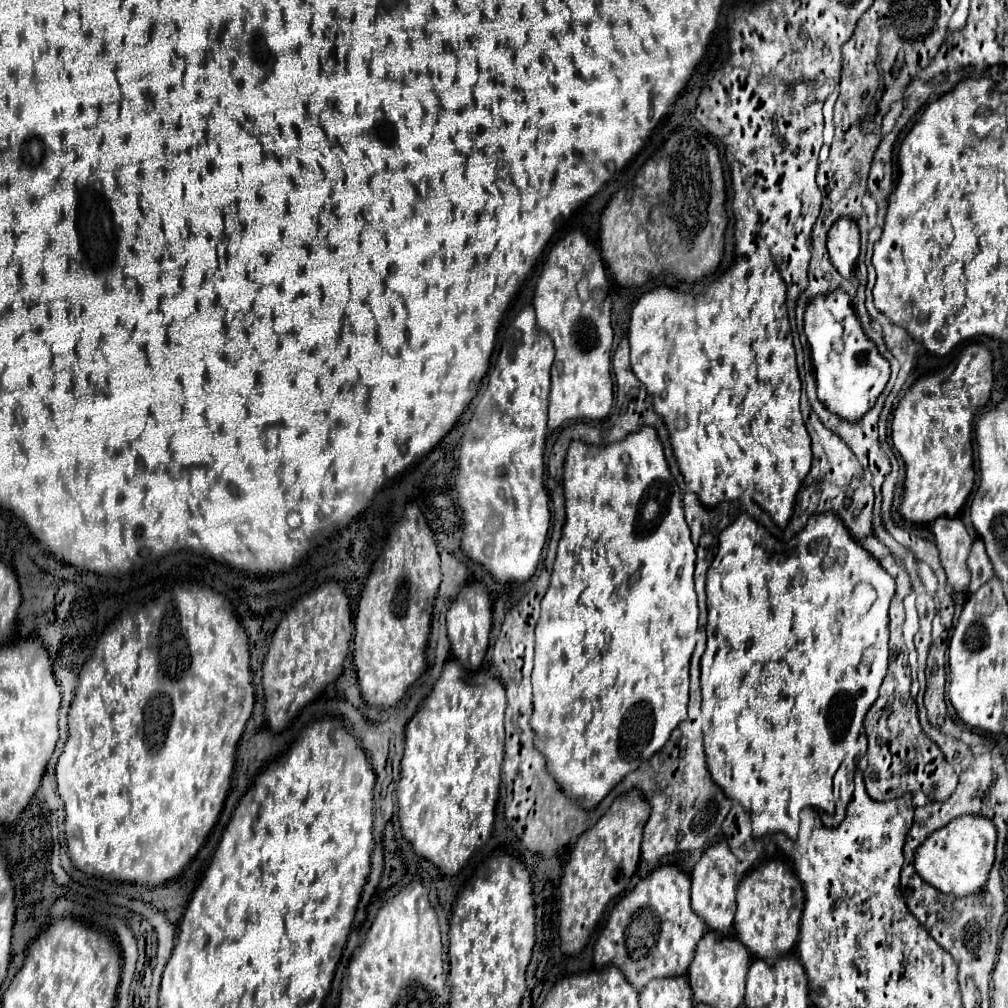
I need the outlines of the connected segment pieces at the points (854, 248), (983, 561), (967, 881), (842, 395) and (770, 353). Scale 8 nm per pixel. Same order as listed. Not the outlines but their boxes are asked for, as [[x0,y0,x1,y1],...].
[[827,216,861,278],[969,540,993,592],[915,814,995,896],[805,288,889,420],[629,254,813,528]]

